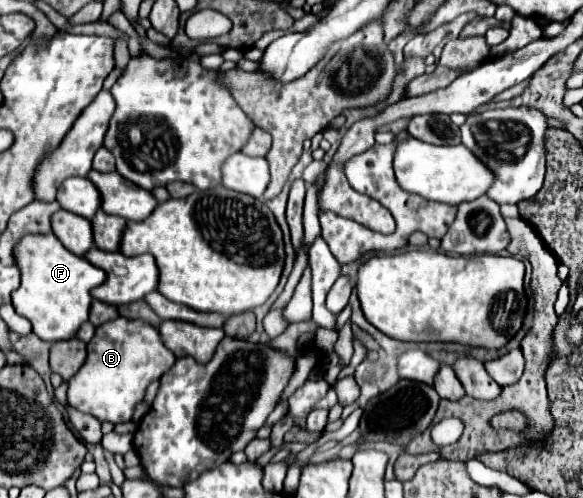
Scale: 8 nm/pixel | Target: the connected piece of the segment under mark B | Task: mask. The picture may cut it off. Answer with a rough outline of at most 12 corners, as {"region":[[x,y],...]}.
{"region":[[96,328],[68,404],[128,422],[148,384],[176,362],[158,328]]}

